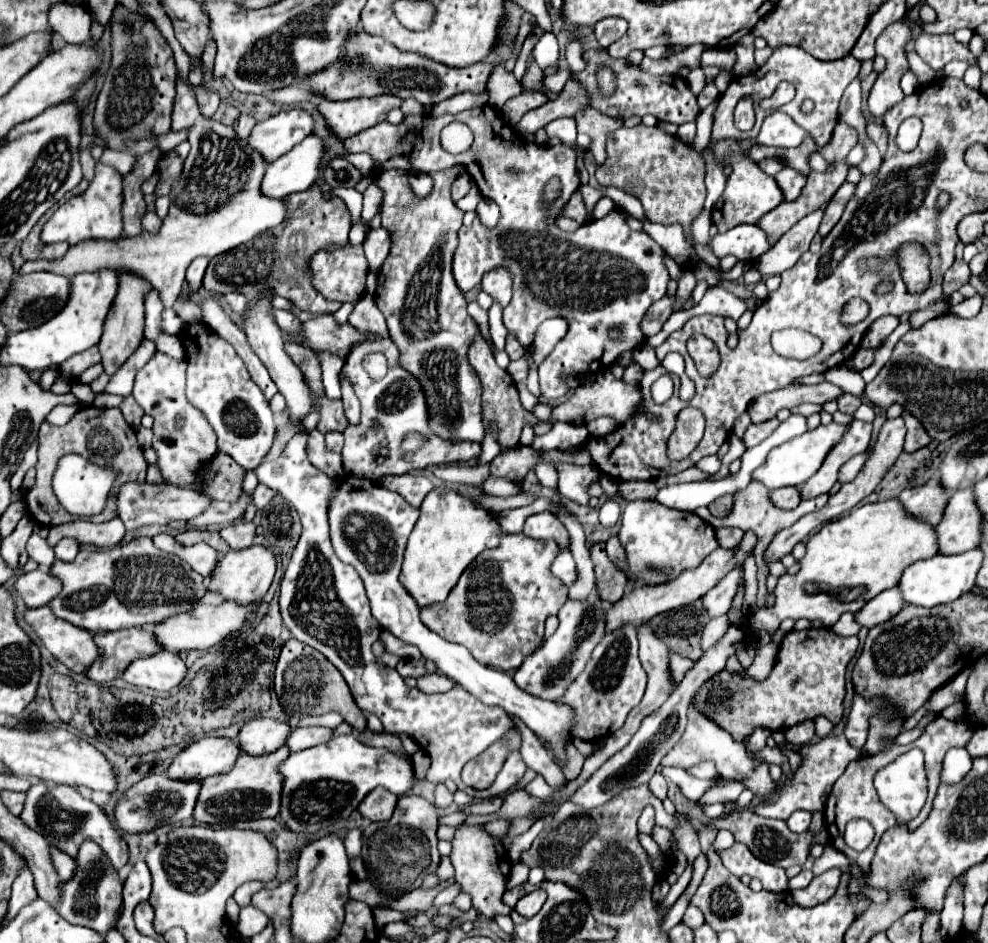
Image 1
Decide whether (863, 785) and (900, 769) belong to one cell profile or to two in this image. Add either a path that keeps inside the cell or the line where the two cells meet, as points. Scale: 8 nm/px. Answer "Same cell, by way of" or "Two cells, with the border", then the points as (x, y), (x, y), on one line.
Two cells, with the border (898, 824), (895, 814), (887, 807), (884, 807), (883, 802), (881, 802), (877, 789), (874, 787), (874, 777), (882, 767), (888, 766), (912, 747)

